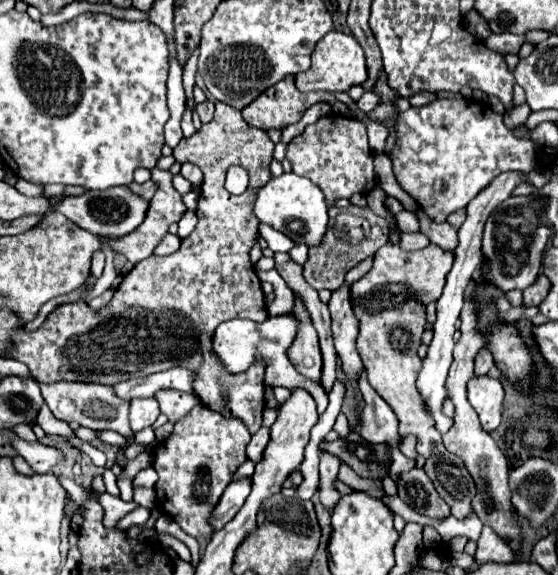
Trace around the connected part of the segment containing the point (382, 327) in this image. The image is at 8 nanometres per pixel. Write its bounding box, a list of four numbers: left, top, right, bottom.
[353,244,477,520]

